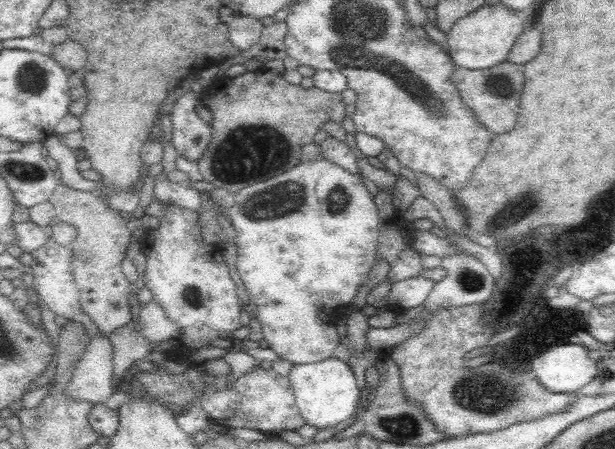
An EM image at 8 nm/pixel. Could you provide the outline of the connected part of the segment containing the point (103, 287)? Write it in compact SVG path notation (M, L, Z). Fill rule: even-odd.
M63 183L53 191L49 201L57 211L57 217L63 223L73 225L77 231L77 237L71 243L71 267L75 273L75 283L79 287L83 311L105 333L105 337L95 337L91 341L91 347L87 349L87 355L83 357L75 379L67 389L67 397L79 401L93 401L93 405L105 405L107 399L115 395L115 351L109 335L111 331L117 331L123 325L131 323L131 307L127 301L131 295L131 283L121 273L121 261L127 255L127 243L131 235L127 229L129 217L105 207L93 193L87 193L81 187L67 187Z

